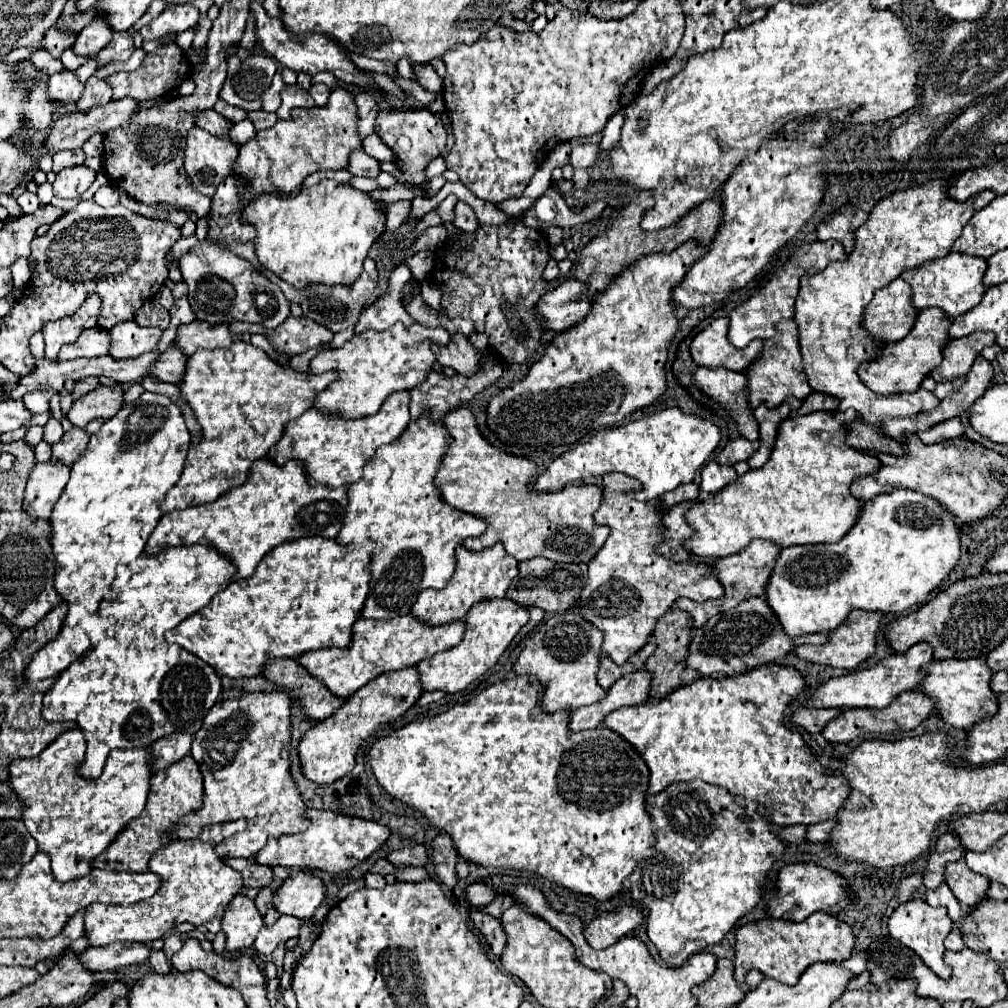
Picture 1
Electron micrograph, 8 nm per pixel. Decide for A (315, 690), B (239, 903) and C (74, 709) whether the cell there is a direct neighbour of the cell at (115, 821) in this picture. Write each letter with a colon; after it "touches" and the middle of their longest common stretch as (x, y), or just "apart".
A: apart
B: apart
C: touches (106, 758)

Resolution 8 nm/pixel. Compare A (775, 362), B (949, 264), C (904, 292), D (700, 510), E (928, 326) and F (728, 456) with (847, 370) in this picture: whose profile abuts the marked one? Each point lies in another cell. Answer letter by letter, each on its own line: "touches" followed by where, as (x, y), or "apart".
A: touches (802, 356)
B: touches (924, 262)
C: touches (869, 304)
D: touches (848, 428)
E: touches (874, 390)
F: apart

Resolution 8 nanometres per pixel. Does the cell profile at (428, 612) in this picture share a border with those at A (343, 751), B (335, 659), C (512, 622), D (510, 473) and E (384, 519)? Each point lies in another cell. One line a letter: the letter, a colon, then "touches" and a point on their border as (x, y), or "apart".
A: apart
B: touches (433, 624)
C: touches (482, 600)
D: touches (491, 546)
E: touches (443, 585)

